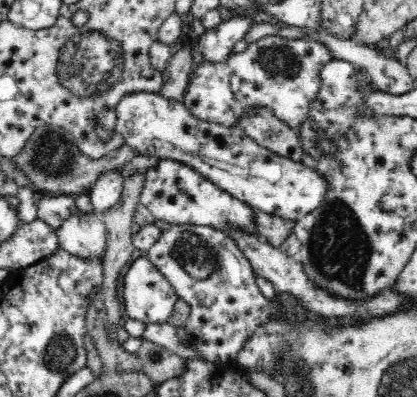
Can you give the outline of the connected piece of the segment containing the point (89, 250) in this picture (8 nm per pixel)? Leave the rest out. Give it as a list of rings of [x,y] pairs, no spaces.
[[[76,213],[57,230],[60,249],[88,261],[102,261],[107,248],[107,232],[99,214]]]

